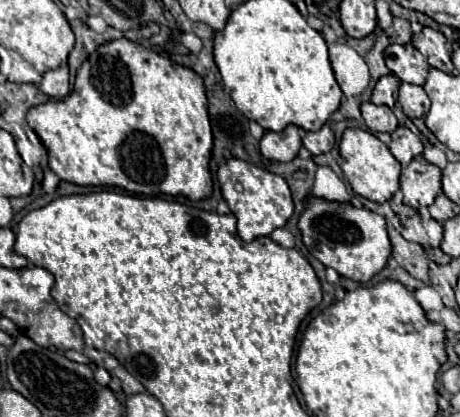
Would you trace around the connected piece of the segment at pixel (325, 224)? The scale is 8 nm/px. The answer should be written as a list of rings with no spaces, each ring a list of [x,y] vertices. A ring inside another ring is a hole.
[[[315,195],[305,199],[305,211],[299,217],[297,227],[301,229],[303,243],[313,257],[325,267],[333,267],[339,275],[353,279],[355,283],[367,283],[387,263],[391,255],[391,241],[387,235],[385,219],[365,207],[353,207],[351,203],[327,201]]]

